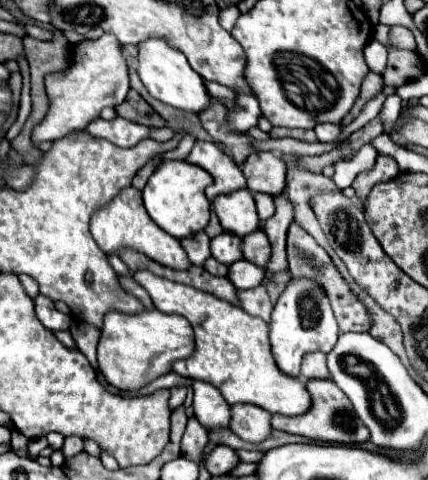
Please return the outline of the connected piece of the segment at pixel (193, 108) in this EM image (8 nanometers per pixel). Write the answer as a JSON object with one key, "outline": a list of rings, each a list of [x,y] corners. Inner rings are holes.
{"outline":[[[147,39],[147,41],[139,43],[137,73],[143,81],[143,85],[147,87],[147,91],[151,93],[151,97],[155,97],[167,105],[173,105],[187,113],[201,113],[201,111],[209,109],[209,105],[211,105],[211,97],[207,93],[207,87],[205,87],[205,81],[201,79],[201,75],[191,69],[191,65],[181,55],[181,51],[173,51],[173,47],[169,47],[163,39]]]}

